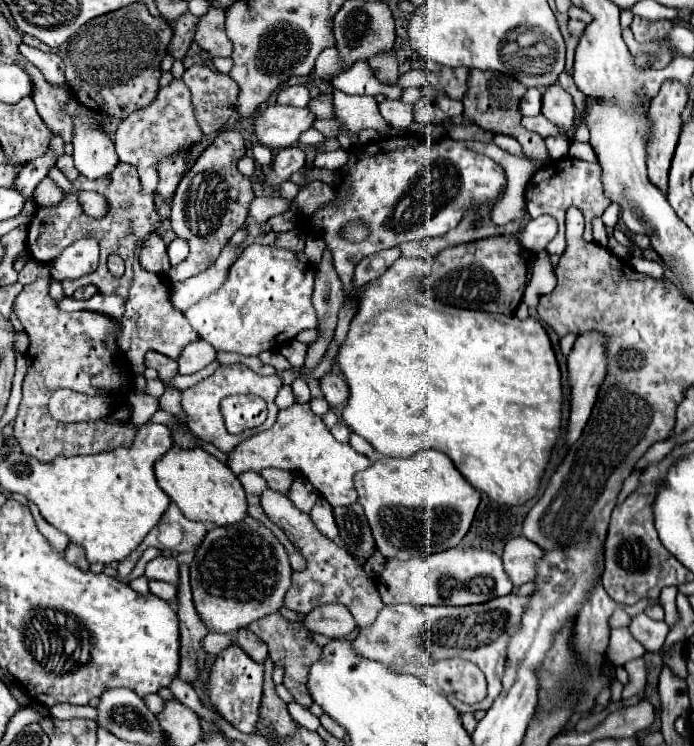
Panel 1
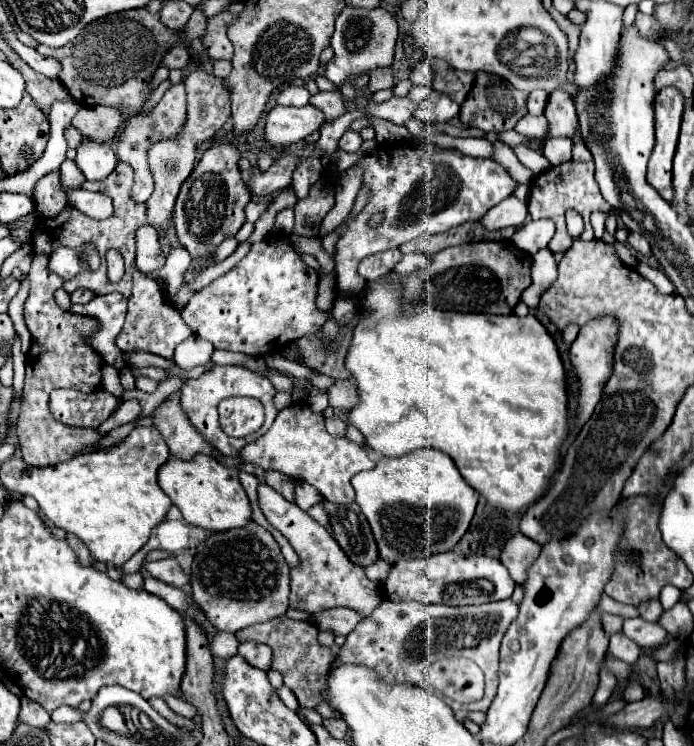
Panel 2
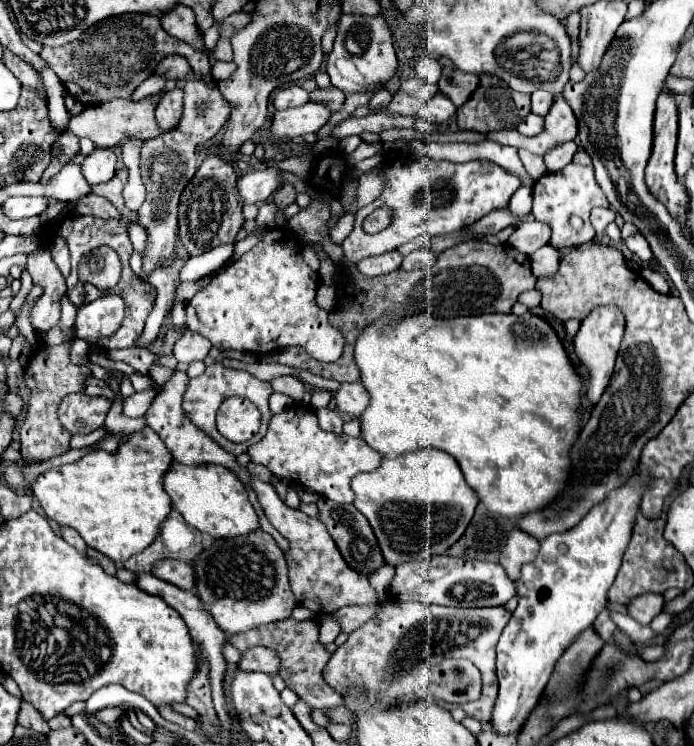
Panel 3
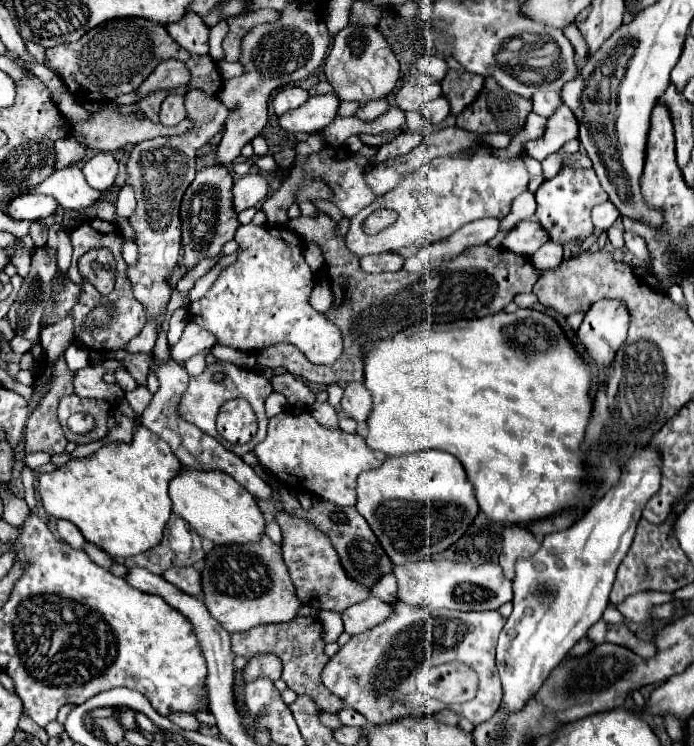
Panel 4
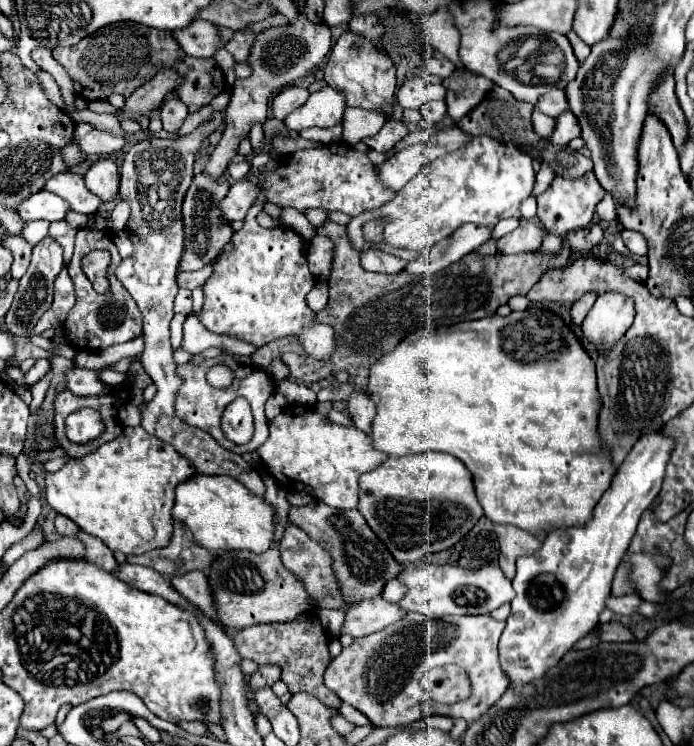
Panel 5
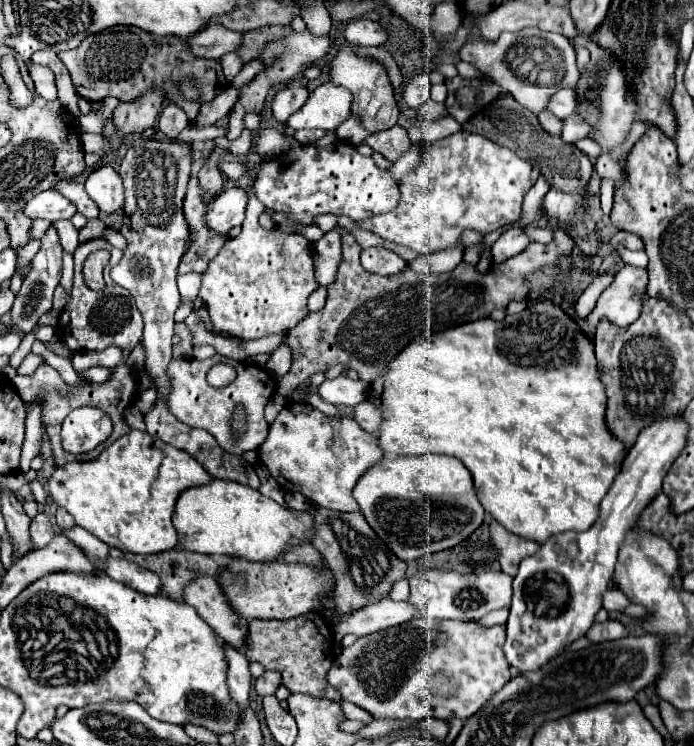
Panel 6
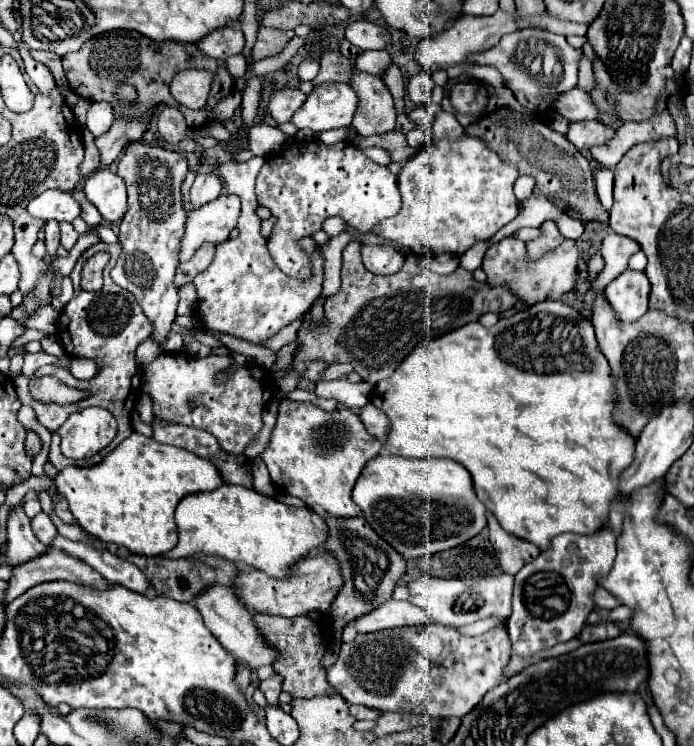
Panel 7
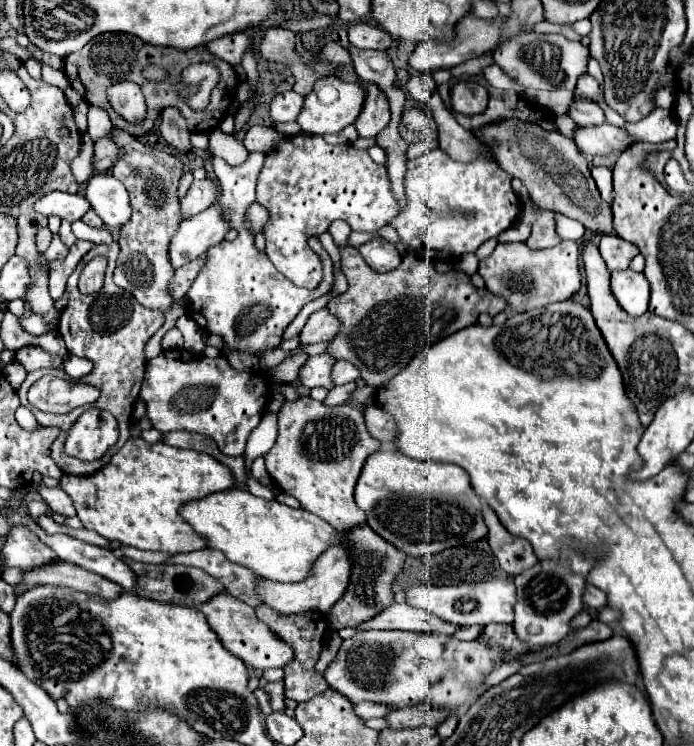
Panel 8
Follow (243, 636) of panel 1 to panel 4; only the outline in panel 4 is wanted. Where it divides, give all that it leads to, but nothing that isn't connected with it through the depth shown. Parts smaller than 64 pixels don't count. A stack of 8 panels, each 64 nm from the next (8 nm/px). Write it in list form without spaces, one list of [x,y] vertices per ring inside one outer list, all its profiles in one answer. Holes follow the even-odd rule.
[[[256,656],[256,658],[250,658],[242,674],[246,682],[252,682],[256,678],[270,678],[274,682],[282,674],[282,664],[280,660],[276,660],[276,656]]]

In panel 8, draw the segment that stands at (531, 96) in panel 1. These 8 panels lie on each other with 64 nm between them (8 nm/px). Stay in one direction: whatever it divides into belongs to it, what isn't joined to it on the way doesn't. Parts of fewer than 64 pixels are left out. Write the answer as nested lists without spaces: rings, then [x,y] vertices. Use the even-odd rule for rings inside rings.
[[[574,98],[574,102],[570,104],[568,116],[572,120],[576,120],[576,124],[580,124],[580,126],[600,126],[606,122],[606,116],[600,106],[592,104],[588,100],[578,100],[578,98]]]

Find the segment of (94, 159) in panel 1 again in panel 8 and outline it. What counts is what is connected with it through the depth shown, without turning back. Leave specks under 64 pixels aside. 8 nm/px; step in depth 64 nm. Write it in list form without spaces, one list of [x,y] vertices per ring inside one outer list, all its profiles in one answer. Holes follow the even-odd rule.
[[[94,174],[86,186],[86,198],[110,228],[122,228],[132,216],[128,192],[120,180],[112,178],[112,174]]]

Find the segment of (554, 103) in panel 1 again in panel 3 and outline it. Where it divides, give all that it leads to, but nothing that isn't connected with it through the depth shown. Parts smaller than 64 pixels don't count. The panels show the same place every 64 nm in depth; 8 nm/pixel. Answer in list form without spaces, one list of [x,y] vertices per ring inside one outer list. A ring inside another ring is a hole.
[[[558,94],[556,96],[556,104],[552,106],[552,112],[548,112],[546,116],[546,128],[542,134],[538,134],[536,138],[520,138],[516,130],[500,130],[500,132],[490,132],[486,134],[488,140],[494,140],[502,146],[514,146],[514,148],[526,148],[532,154],[544,156],[548,150],[552,150],[554,146],[574,140],[578,134],[578,122],[572,116],[572,108],[568,106],[568,102]]]

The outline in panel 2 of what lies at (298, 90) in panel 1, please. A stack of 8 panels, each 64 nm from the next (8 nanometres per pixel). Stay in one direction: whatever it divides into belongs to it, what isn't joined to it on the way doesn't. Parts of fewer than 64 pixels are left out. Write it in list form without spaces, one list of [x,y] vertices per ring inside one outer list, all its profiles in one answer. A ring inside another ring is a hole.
[[[288,86],[282,90],[276,98],[276,104],[280,106],[306,106],[310,98],[310,92],[304,86]]]

